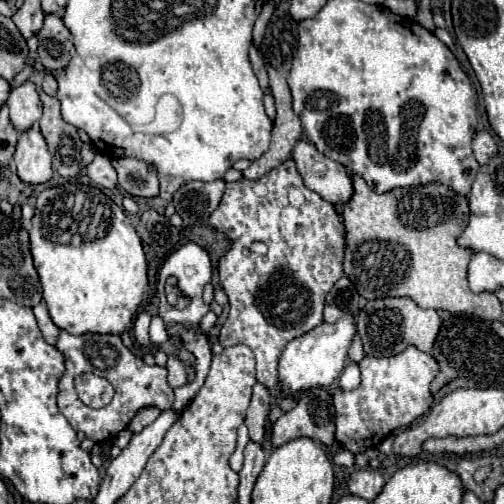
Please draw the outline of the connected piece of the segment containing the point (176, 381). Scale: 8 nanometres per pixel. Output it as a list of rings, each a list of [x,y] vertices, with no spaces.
[[[168,357],[168,363],[166,363],[166,369],[168,369],[168,385],[172,387],[172,389],[176,389],[176,387],[180,387],[180,385],[184,385],[186,383],[186,367],[184,367],[184,363],[180,361],[180,359],[176,359],[176,357]]]

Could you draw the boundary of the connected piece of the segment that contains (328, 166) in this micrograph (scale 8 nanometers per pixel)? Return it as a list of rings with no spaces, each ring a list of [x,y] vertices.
[[[298,141],[292,157],[304,183],[312,191],[320,193],[334,205],[346,203],[352,197],[352,179],[348,171],[340,163],[320,155],[310,141]]]

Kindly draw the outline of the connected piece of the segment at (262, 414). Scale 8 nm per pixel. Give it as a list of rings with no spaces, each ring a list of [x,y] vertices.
[[[256,383],[252,401],[246,413],[246,425],[252,441],[258,441],[258,443],[264,441],[264,425],[266,425],[268,411],[270,411],[270,393],[262,383]]]

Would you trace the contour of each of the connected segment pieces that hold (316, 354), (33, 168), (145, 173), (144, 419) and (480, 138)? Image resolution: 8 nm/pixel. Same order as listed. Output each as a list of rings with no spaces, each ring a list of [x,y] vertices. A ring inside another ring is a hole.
[[[348,313],[332,325],[322,323],[318,327],[314,327],[312,331],[304,333],[302,337],[292,339],[286,345],[286,349],[280,357],[280,363],[278,363],[280,389],[286,395],[294,395],[298,391],[306,391],[312,387],[328,387],[334,379],[338,379],[342,369],[346,367],[348,347],[350,347],[354,335],[356,335],[356,317],[352,313]]]
[[[32,127],[24,135],[20,135],[14,153],[14,165],[18,177],[24,183],[38,185],[52,179],[52,155],[38,127]]]
[[[120,157],[112,161],[118,173],[118,187],[134,197],[156,197],[160,193],[158,173],[156,167],[134,159],[134,157]]]
[[[156,407],[140,409],[140,411],[134,415],[134,419],[132,419],[132,423],[128,425],[128,429],[130,429],[130,431],[134,431],[134,433],[138,433],[138,431],[142,431],[148,423],[152,423],[160,413],[162,413],[162,411],[160,411],[160,409],[156,409]]]
[[[480,131],[474,141],[472,141],[472,149],[474,149],[474,155],[476,155],[476,161],[480,165],[486,165],[496,153],[498,153],[498,147],[496,147],[496,141],[492,139],[492,135],[488,131]]]

